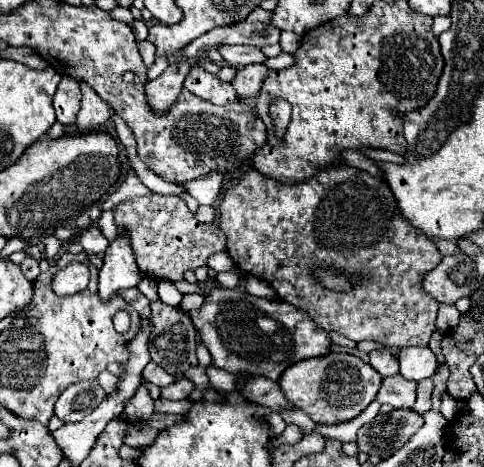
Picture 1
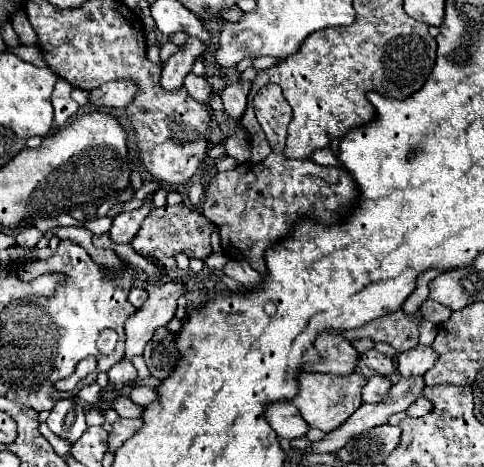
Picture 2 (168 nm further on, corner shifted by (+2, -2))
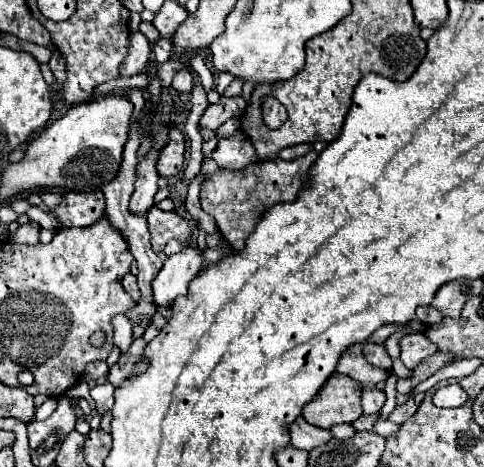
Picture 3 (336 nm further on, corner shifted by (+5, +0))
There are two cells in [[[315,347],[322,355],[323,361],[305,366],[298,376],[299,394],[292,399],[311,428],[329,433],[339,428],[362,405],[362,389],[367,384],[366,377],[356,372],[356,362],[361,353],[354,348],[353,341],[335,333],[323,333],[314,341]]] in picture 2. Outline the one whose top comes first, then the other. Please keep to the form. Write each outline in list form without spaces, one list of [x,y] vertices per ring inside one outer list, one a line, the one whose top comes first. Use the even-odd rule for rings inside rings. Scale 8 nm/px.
[[[323,333],[314,341],[323,361],[305,366],[308,372],[322,372],[337,376],[346,376],[356,371],[356,362],[361,353],[354,348],[353,341],[335,333]]]
[[[304,370],[298,376],[299,394],[292,399],[291,404],[296,406],[311,428],[329,433],[339,428],[362,405],[362,389],[367,384],[366,377],[358,371],[346,376],[337,376],[329,373],[308,372]]]

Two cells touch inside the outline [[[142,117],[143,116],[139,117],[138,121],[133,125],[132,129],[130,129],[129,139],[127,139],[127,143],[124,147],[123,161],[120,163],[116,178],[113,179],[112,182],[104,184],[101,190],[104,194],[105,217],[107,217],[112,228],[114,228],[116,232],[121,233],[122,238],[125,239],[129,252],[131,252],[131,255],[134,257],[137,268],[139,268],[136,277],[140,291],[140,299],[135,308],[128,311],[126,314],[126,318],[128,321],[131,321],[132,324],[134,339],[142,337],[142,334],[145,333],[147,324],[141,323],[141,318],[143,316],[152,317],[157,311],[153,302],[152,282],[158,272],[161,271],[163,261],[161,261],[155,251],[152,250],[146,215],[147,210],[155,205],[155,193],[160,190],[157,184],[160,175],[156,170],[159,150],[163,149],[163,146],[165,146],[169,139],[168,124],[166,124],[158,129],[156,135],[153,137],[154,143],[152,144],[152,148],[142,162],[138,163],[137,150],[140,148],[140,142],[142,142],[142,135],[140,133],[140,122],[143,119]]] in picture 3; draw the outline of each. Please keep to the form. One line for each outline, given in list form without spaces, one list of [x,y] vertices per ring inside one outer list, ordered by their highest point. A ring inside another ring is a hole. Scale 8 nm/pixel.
[[[143,116],[139,117],[138,121],[133,125],[132,129],[130,129],[129,139],[127,139],[127,143],[124,147],[123,161],[120,163],[119,172],[116,175],[116,178],[113,179],[112,182],[104,184],[103,189],[101,190],[104,194],[105,217],[107,217],[107,220],[112,228],[114,228],[116,232],[121,233],[122,238],[125,239],[129,252],[131,252],[131,255],[134,257],[137,268],[139,268],[139,272],[136,277],[140,291],[140,299],[138,300],[138,304],[136,304],[135,308],[128,311],[126,314],[126,318],[128,321],[131,321],[132,324],[132,333],[134,335],[134,339],[142,337],[142,334],[145,333],[147,324],[141,323],[141,318],[143,316],[152,317],[152,315],[154,315],[154,313],[157,311],[153,302],[152,282],[158,272],[161,271],[163,265],[163,261],[161,261],[155,251],[152,250],[146,215],[132,214],[129,209],[129,201],[131,199],[131,195],[133,195],[134,182],[137,178],[137,150],[140,148],[140,142],[142,142],[142,135],[140,133],[140,122],[143,119],[142,117]]]
[[[168,124],[159,128],[153,138],[152,148],[142,162],[136,166],[137,178],[129,201],[129,209],[135,215],[147,215],[147,210],[155,205],[155,193],[160,190],[157,184],[160,175],[156,170],[156,162],[159,150],[163,149],[169,139]]]

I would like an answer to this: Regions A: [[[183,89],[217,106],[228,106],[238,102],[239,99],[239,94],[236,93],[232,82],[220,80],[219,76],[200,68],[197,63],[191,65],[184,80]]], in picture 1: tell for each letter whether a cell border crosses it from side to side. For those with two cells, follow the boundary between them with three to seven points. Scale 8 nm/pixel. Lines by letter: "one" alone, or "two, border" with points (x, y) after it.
A: one

